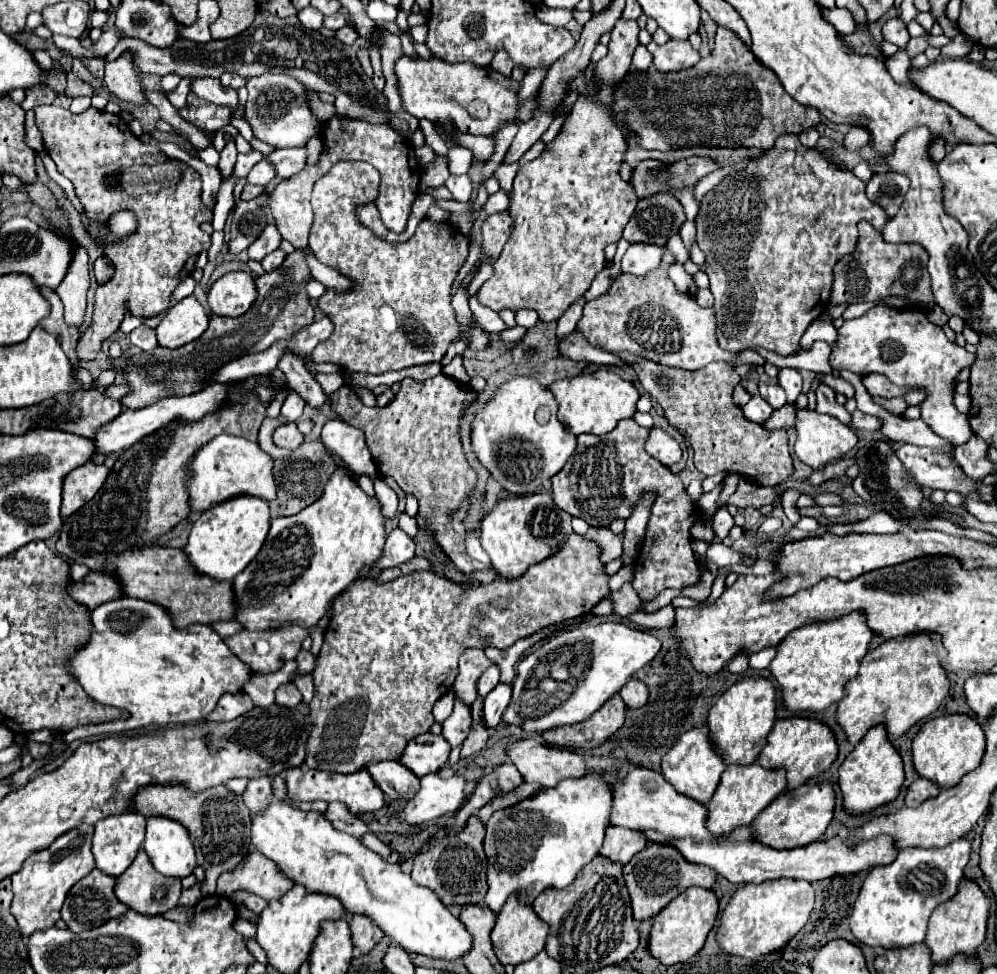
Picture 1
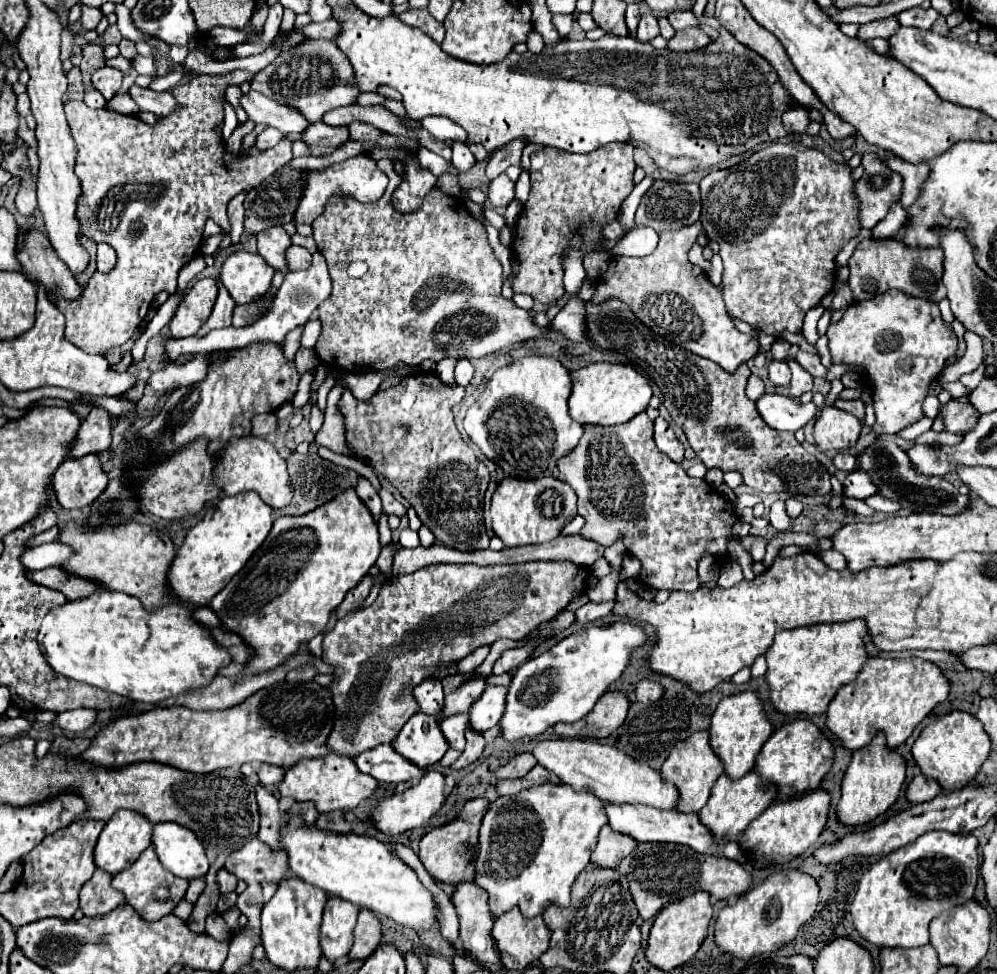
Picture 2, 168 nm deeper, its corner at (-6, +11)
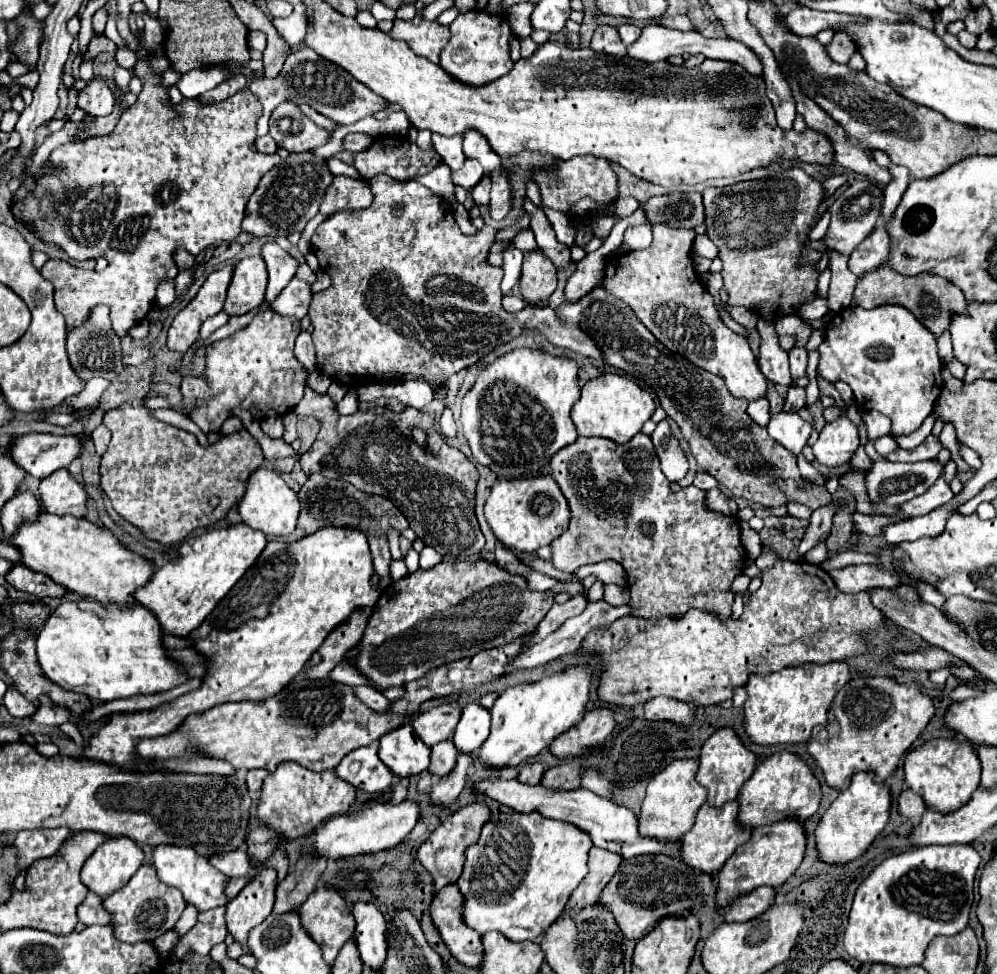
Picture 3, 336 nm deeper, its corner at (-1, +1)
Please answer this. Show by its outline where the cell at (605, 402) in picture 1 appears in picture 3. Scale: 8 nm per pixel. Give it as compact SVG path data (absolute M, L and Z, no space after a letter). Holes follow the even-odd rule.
M607 373L583 385L581 399L575 403L571 419L579 435L603 437L615 443L627 443L641 431L643 423L653 415L653 411L655 411L655 401L647 391L643 391L637 383L633 383L623 375Z

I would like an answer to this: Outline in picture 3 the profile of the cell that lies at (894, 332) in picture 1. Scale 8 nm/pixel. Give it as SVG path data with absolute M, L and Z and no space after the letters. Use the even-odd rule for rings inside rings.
M883 305L877 309L861 309L861 307L845 307L843 311L835 313L833 321L825 329L825 339L817 347L819 351L819 375L821 379L835 383L837 379L845 381L855 395L857 407L863 411L879 411L893 421L891 437L909 435L931 415L931 407L941 393L943 379L941 379L941 359L937 355L937 341L935 335L929 333L905 307L901 305Z

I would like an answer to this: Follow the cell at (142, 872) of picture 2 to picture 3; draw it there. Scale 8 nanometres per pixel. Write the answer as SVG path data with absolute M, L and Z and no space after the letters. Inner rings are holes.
M141 865L123 889L119 889L113 895L103 899L105 911L109 911L113 917L111 925L113 925L115 937L125 943L153 941L155 937L173 929L175 923L179 921L185 905L187 903L183 901L181 893L177 889L161 883L151 865Z

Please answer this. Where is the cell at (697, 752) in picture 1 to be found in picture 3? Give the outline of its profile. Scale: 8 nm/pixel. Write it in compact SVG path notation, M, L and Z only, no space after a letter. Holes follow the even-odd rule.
M671 761L657 773L649 785L639 811L639 829L643 837L657 837L661 841L679 841L691 829L699 807L707 801L707 789L695 781L697 761Z

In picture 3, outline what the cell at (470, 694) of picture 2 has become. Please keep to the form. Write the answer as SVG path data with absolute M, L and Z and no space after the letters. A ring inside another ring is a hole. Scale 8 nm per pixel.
M445 703L425 713L419 713L413 719L413 729L427 747L433 747L439 741L451 739L455 725L459 723L459 717L461 717L461 709Z

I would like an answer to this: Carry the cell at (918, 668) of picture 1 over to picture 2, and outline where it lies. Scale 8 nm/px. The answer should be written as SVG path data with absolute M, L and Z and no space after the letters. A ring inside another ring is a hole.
M868 657L858 677L842 685L838 695L830 701L826 725L836 733L844 747L856 751L872 741L878 731L886 733L888 747L896 749L904 743L914 727L950 693L950 681L936 663L910 657L910 659L884 659Z

